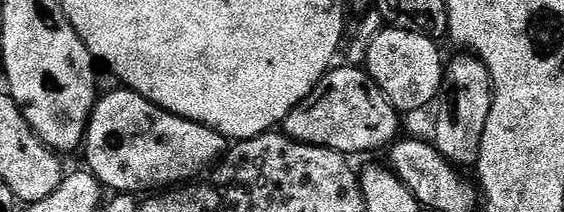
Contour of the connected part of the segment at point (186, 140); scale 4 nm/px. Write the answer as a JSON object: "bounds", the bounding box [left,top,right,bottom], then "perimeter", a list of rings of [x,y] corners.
{"bounds":[84,88,227,196],"perimeter":[[[122,88],[110,94],[102,93],[98,97],[97,104],[93,107],[93,115],[89,118],[89,127],[85,129],[84,150],[84,165],[101,181],[102,187],[109,189],[110,186],[110,191],[113,192],[141,196],[146,192],[172,187],[174,184],[188,183],[204,175],[210,167],[220,163],[227,150],[227,140],[201,122],[192,122],[178,114],[162,110],[142,94]]]}

